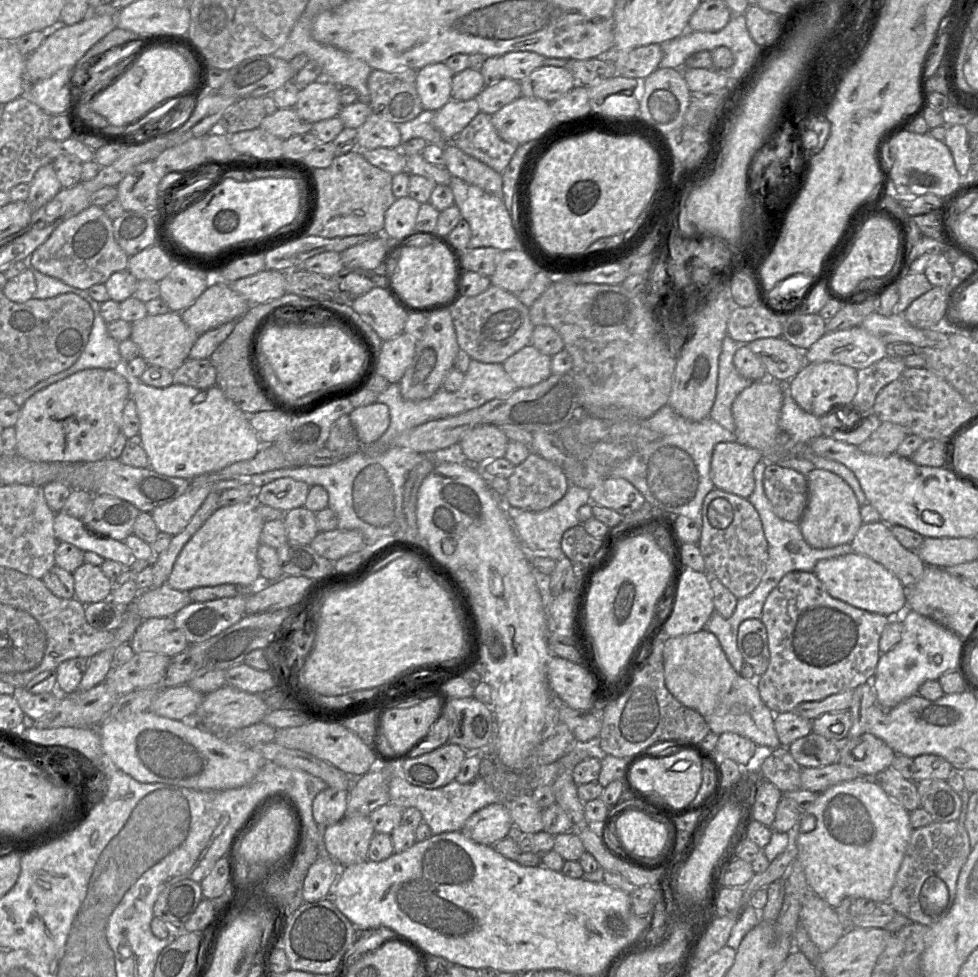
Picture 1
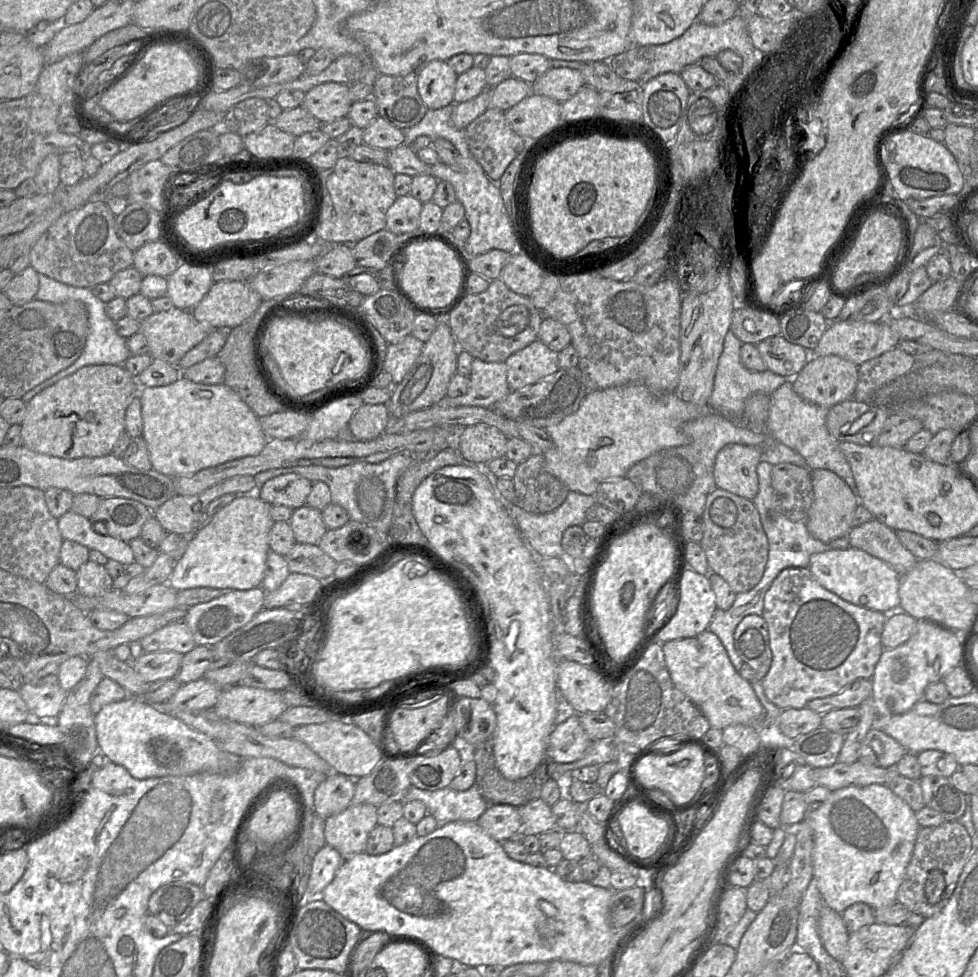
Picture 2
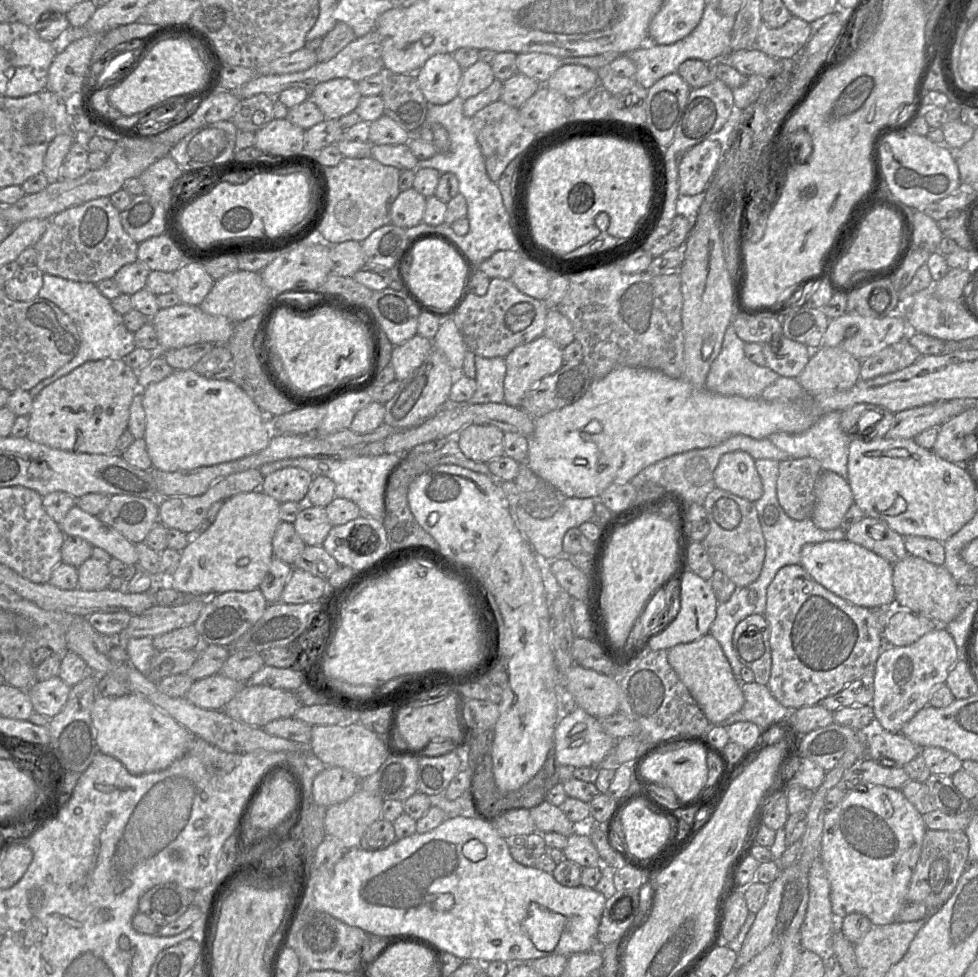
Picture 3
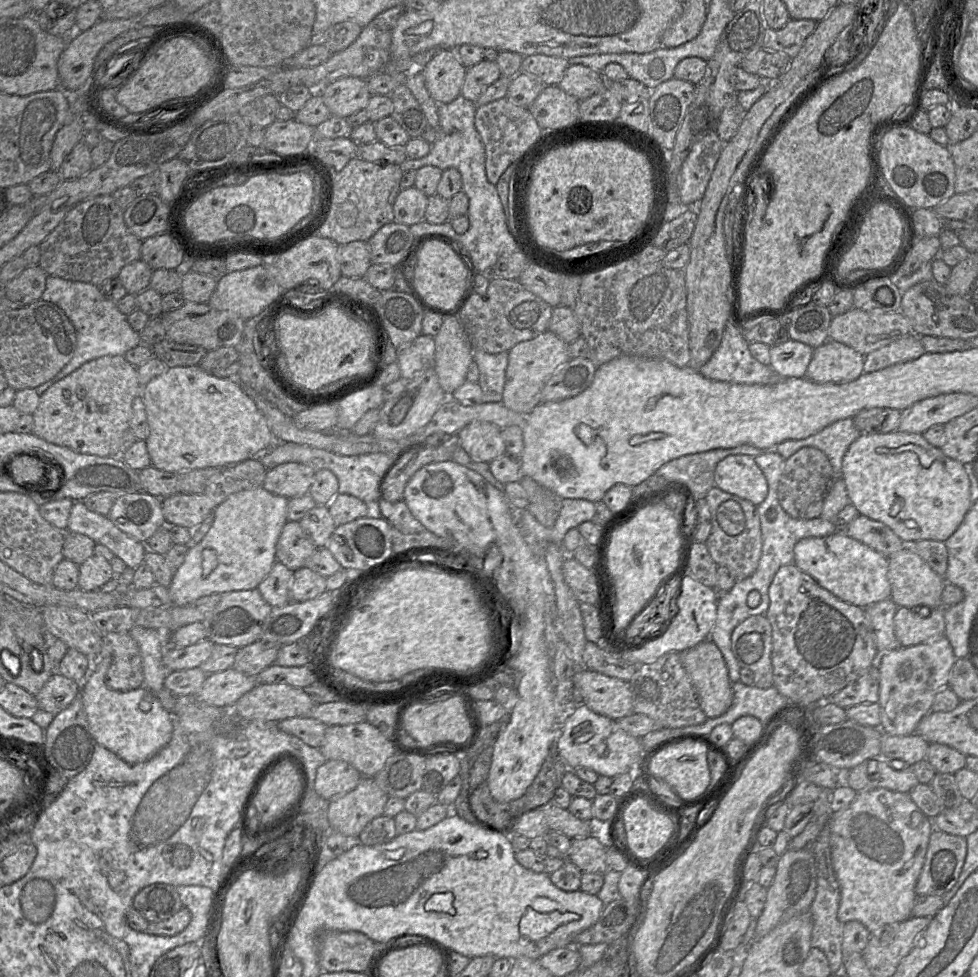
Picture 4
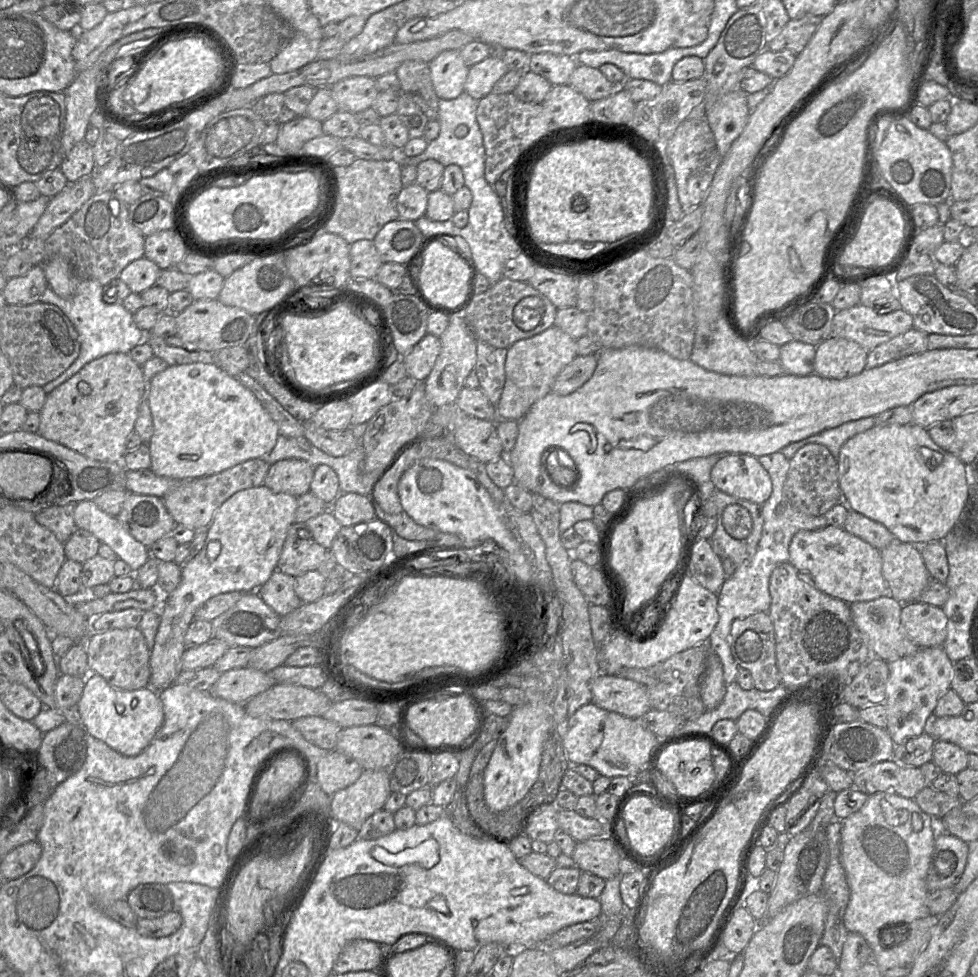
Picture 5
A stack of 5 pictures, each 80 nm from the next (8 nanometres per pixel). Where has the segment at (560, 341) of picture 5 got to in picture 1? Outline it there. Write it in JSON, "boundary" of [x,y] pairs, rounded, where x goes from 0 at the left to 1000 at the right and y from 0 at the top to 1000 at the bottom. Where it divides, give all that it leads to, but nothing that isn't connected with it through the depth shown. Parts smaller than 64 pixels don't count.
{"boundary":[[[541,352],[519,365],[513,374],[529,397],[539,397],[558,389],[564,383],[563,366]]]}

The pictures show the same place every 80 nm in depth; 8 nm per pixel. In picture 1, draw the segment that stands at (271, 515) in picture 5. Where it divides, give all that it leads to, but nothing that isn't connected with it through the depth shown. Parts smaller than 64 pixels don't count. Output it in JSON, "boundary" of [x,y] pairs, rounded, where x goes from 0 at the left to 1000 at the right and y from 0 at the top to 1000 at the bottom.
{"boundary":[[[259,512],[223,520],[199,545],[182,568],[171,599],[193,606],[198,602],[239,598],[246,601],[266,599],[263,573],[270,532]]]}

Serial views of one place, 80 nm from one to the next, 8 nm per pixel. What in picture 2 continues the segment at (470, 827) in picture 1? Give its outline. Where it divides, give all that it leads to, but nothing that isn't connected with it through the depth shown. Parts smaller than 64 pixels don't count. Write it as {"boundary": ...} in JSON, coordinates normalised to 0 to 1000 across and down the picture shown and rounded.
{"boundary":[[[500,823],[488,842],[509,862],[520,860],[527,852],[534,849],[530,827],[520,823]]]}

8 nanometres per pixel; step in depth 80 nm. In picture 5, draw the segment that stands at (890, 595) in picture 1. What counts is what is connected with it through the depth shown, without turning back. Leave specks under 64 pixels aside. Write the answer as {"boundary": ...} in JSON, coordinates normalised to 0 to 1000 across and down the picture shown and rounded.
{"boundary":[[[846,537],[836,542],[816,544],[807,557],[806,575],[838,605],[866,618],[897,613],[907,607],[900,563],[862,539]]]}

